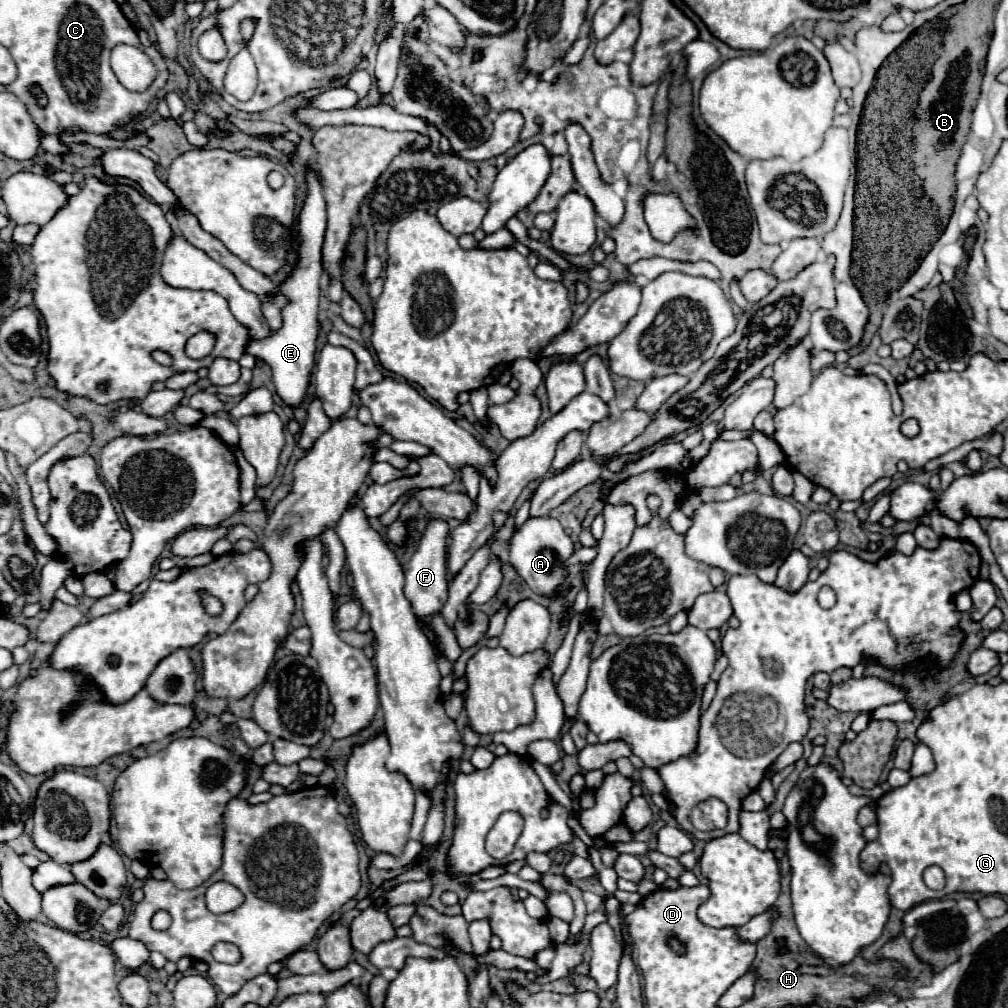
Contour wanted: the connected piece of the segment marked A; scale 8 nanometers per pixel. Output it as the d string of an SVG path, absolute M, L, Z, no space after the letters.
M529 517L519 529L513 531L509 541L509 563L517 569L519 577L539 595L553 595L561 585L565 567L563 561L573 553L573 541L553 517Z

